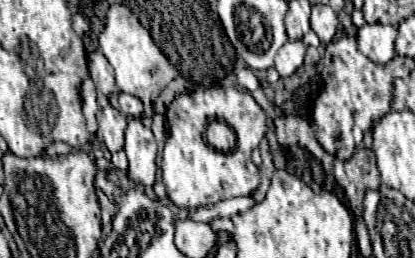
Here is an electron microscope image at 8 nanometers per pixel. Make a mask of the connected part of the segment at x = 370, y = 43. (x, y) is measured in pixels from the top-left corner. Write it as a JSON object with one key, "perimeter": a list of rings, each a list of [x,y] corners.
{"perimeter":[[[365,24],[363,28],[359,28],[359,34],[357,34],[359,50],[373,62],[379,62],[379,64],[389,62],[391,58],[395,58],[395,48],[393,48],[395,34],[397,34],[395,26]]]}

